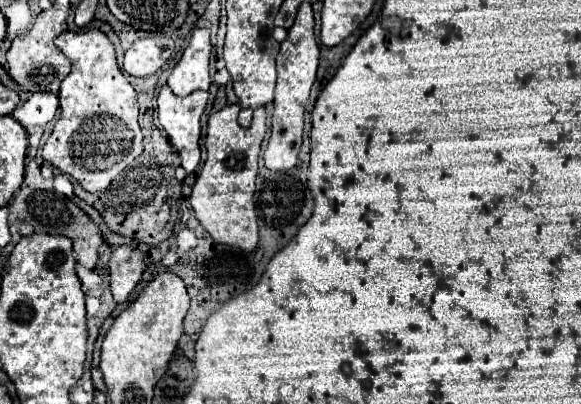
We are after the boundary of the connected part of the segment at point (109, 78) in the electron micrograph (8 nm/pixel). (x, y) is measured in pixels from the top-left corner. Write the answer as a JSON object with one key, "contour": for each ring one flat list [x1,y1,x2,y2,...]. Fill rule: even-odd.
{"contour":[[88,29,80,33,66,31,56,39,56,47,70,59,72,69,70,69,70,75,62,81,62,87,58,91,62,111,50,139,42,149,42,157,62,173,74,177,86,191,98,193,106,189,114,181,114,177,118,177,126,169,126,165,132,163,132,159,138,157,144,149,142,131,138,125,136,91,118,69,114,45,100,29]]}

